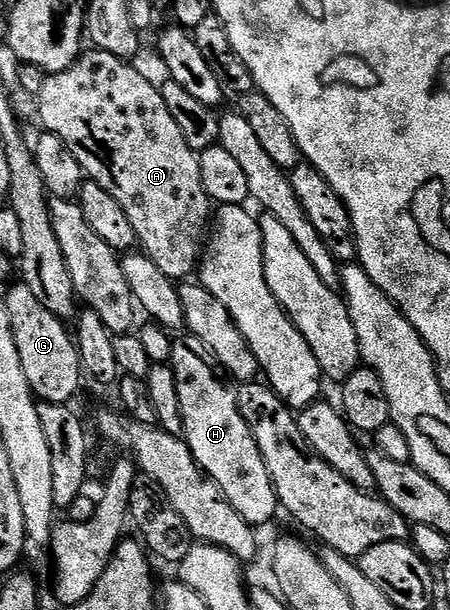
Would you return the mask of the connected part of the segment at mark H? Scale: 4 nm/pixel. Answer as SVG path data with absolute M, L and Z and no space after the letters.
M175 345L172 350L172 369L184 441L190 445L192 456L203 472L216 480L228 504L244 516L249 526L261 528L265 522L272 521L274 513L280 510L274 485L268 476L268 468L264 468L264 456L260 456L260 448L244 416L240 416L237 393L229 390L214 375L215 367L203 358L186 346Z

